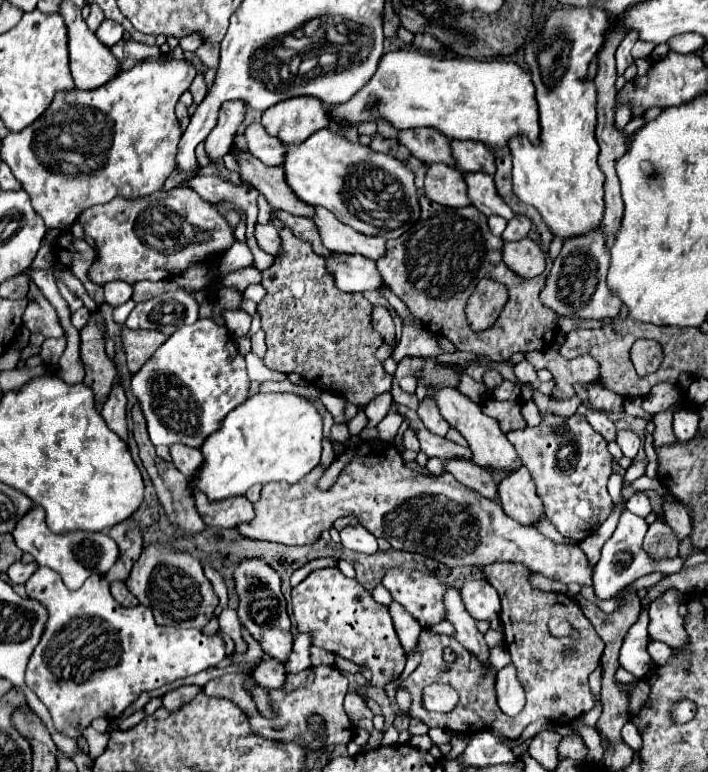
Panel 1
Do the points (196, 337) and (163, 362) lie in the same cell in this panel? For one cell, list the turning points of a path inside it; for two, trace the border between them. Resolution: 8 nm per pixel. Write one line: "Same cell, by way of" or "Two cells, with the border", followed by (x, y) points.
Same cell, by way of (207, 345), (192, 358), (178, 356), (163, 355)

